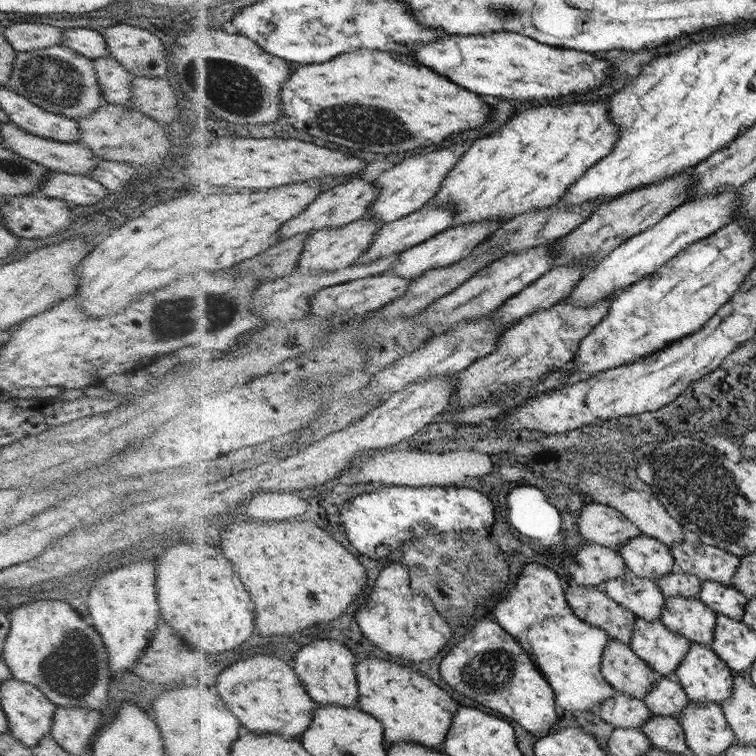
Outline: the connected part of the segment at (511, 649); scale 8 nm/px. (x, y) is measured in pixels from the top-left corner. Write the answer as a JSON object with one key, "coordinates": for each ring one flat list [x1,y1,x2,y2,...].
{"coordinates":[[490,616,478,621,466,637,448,651,441,664,443,680,450,684,450,688,468,696,472,702,478,702,490,708,493,714,502,714,502,716,512,718,524,730,546,736,558,724,558,714,556,714,556,704,554,704,555,692,552,692,551,683,538,670,538,664,519,645,519,641]]}

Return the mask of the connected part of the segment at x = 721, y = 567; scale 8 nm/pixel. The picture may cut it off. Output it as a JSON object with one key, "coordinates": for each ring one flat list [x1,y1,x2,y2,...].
{"coordinates":[[691,537,673,544,669,549,675,564,678,564,682,571,697,576,701,581,711,578,714,582,726,586,732,585,741,561,741,557,735,554]]}

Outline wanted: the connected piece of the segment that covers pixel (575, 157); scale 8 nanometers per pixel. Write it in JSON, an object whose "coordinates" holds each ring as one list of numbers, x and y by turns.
{"coordinates":[[586,101,560,106,542,106,516,114,498,132,480,138,468,146,455,168,444,181,443,188,432,203,453,206,456,218,452,226,484,220,506,220,530,212,535,208,548,208,564,198,570,186,598,161,614,150,619,140,619,126,612,119,611,106,606,101]]}

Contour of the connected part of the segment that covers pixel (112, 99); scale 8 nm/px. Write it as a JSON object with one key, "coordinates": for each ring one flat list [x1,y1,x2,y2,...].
{"coordinates":[[110,55,95,58,93,63,105,102,133,108,130,100,134,75]]}

